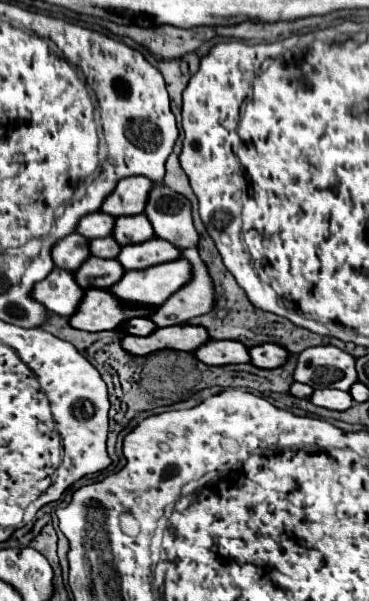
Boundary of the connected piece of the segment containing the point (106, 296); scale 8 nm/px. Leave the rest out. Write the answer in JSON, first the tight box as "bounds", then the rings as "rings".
{"bounds":[69,288,155,332],"rings":[[[91,288],[85,290],[83,302],[79,304],[77,312],[71,316],[69,322],[73,328],[81,328],[87,332],[101,332],[101,330],[115,330],[125,320],[135,316],[151,316],[151,312],[155,312],[155,308],[131,306],[113,296],[111,290]]]}

